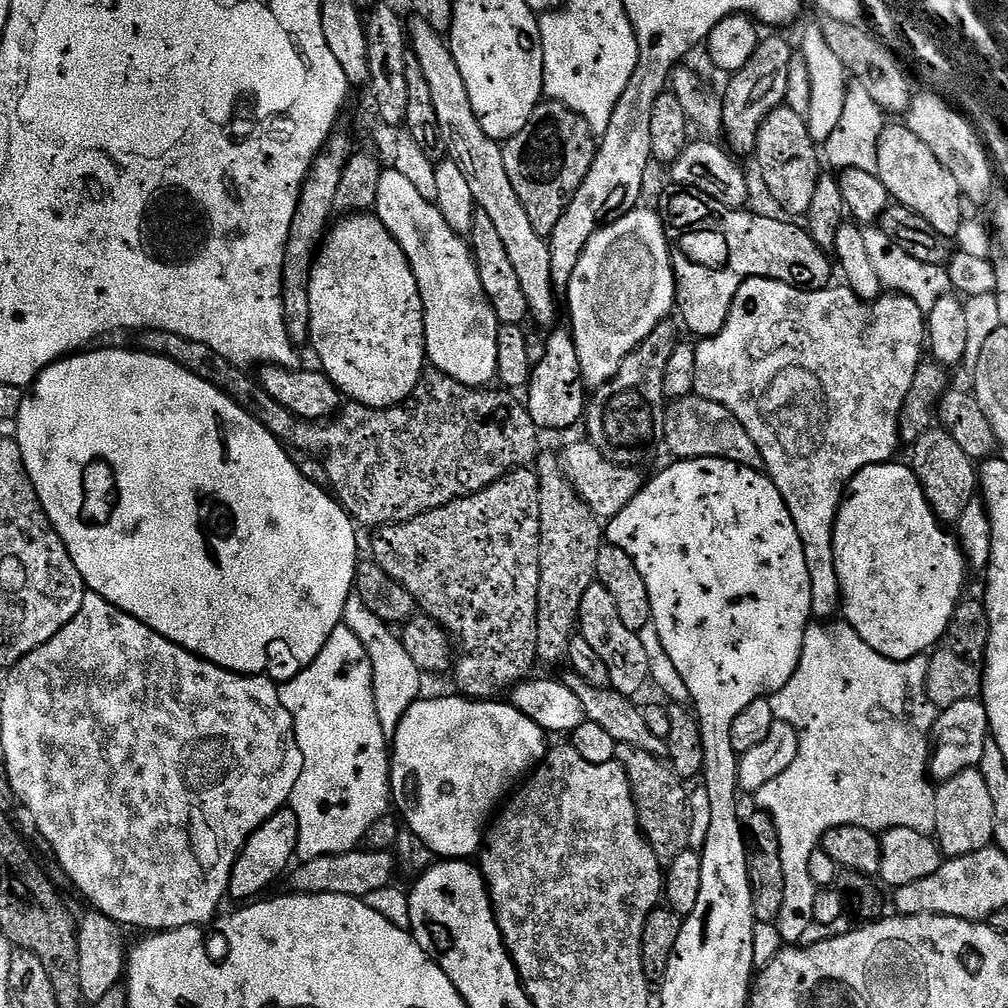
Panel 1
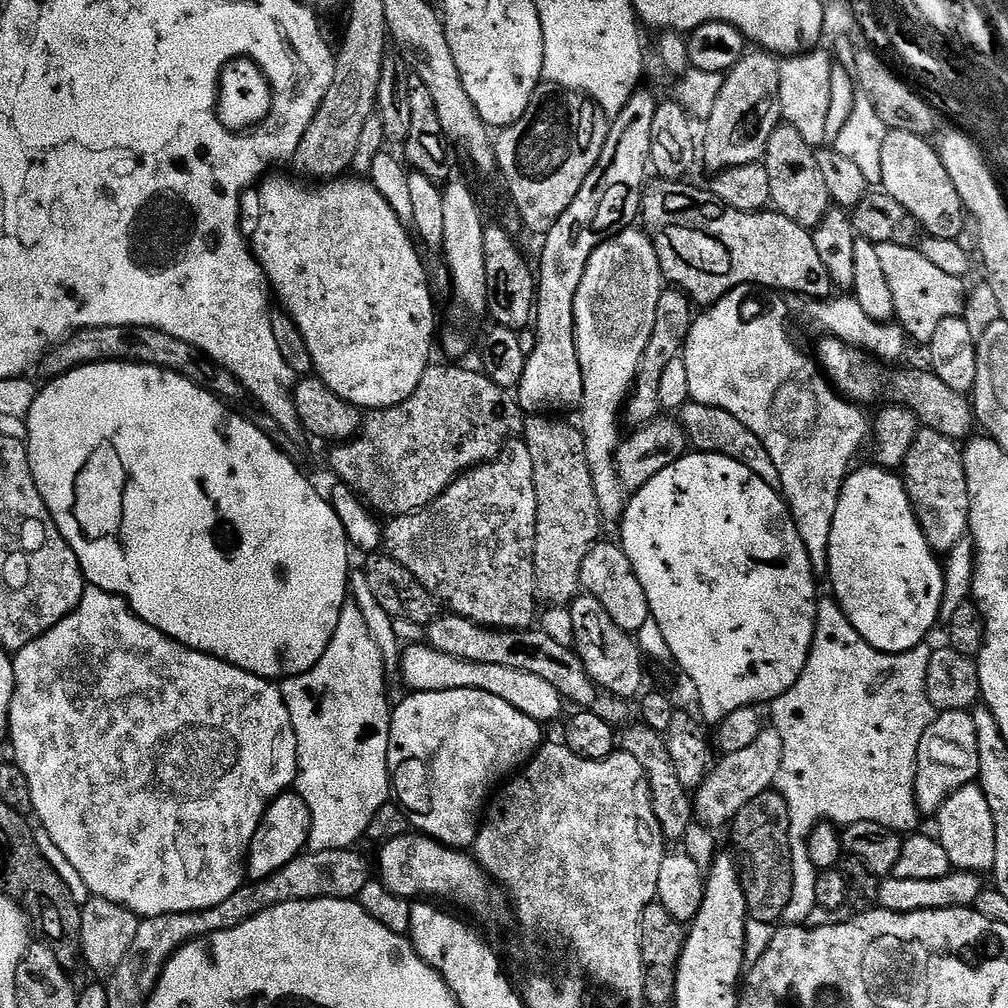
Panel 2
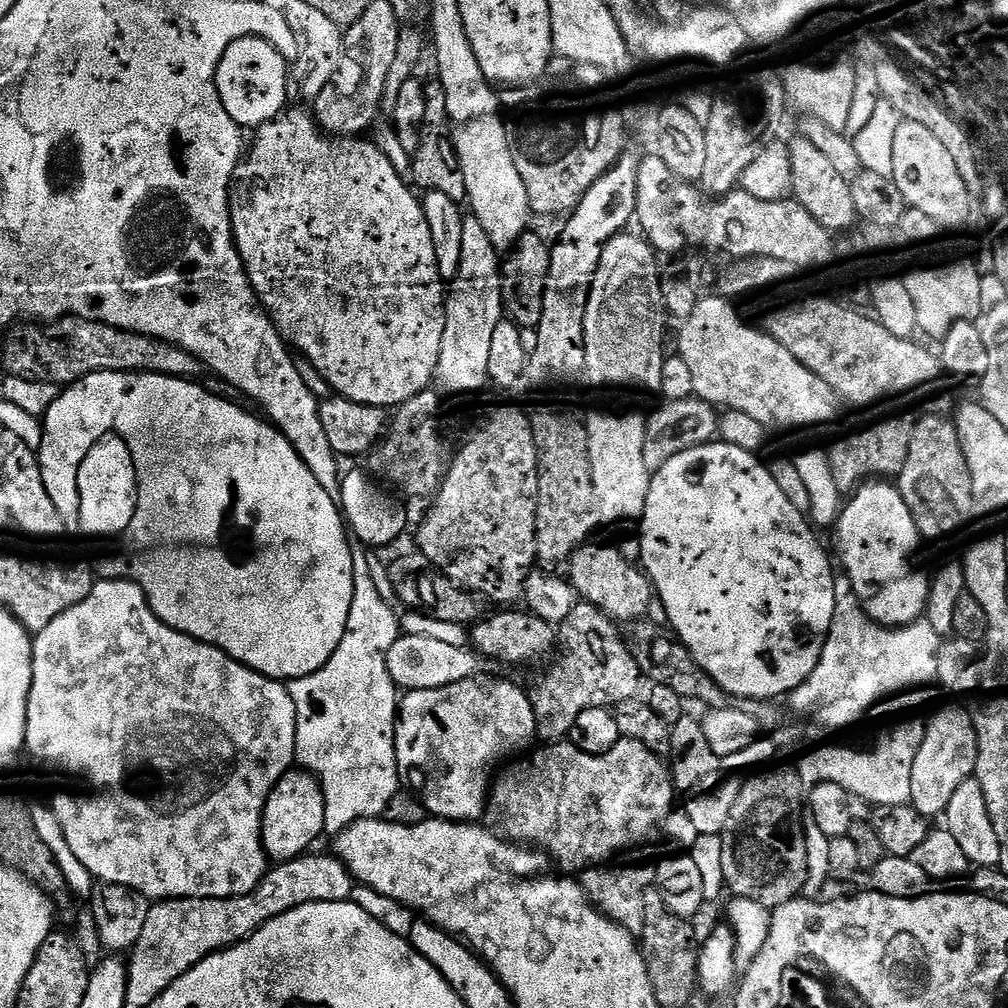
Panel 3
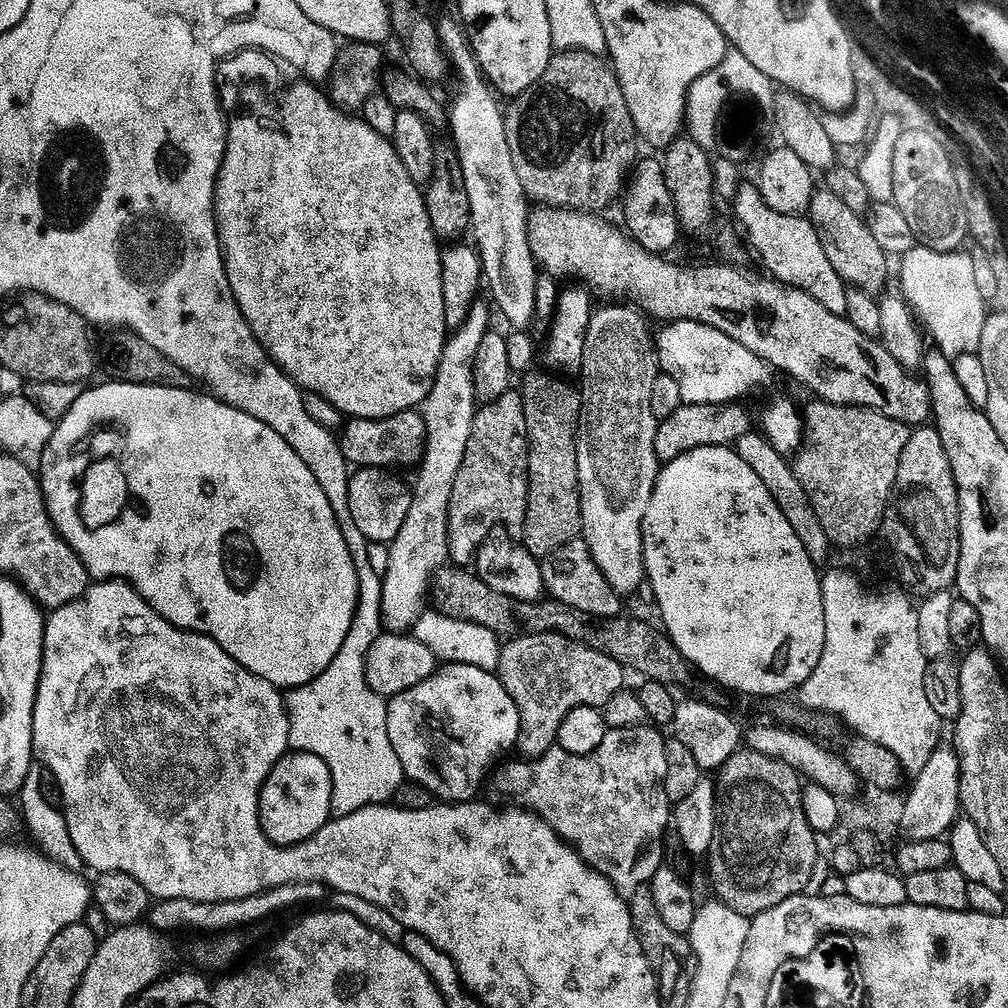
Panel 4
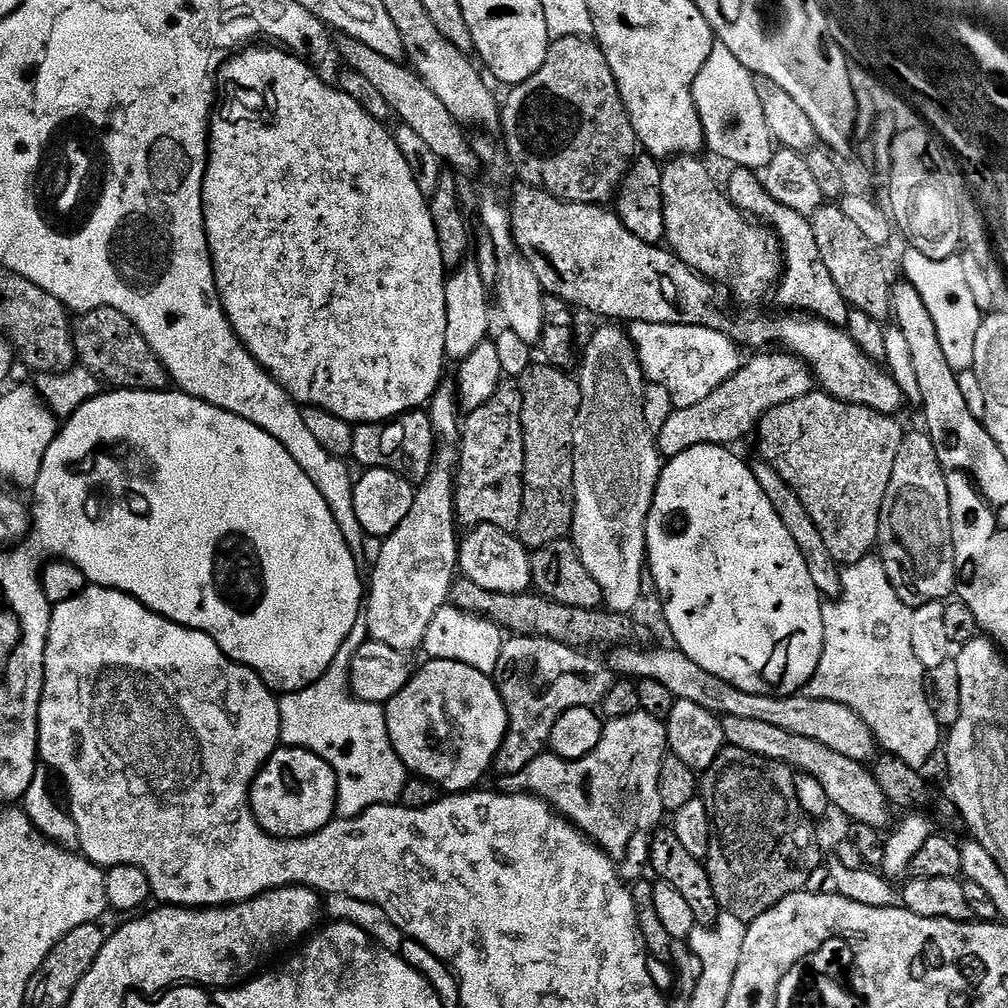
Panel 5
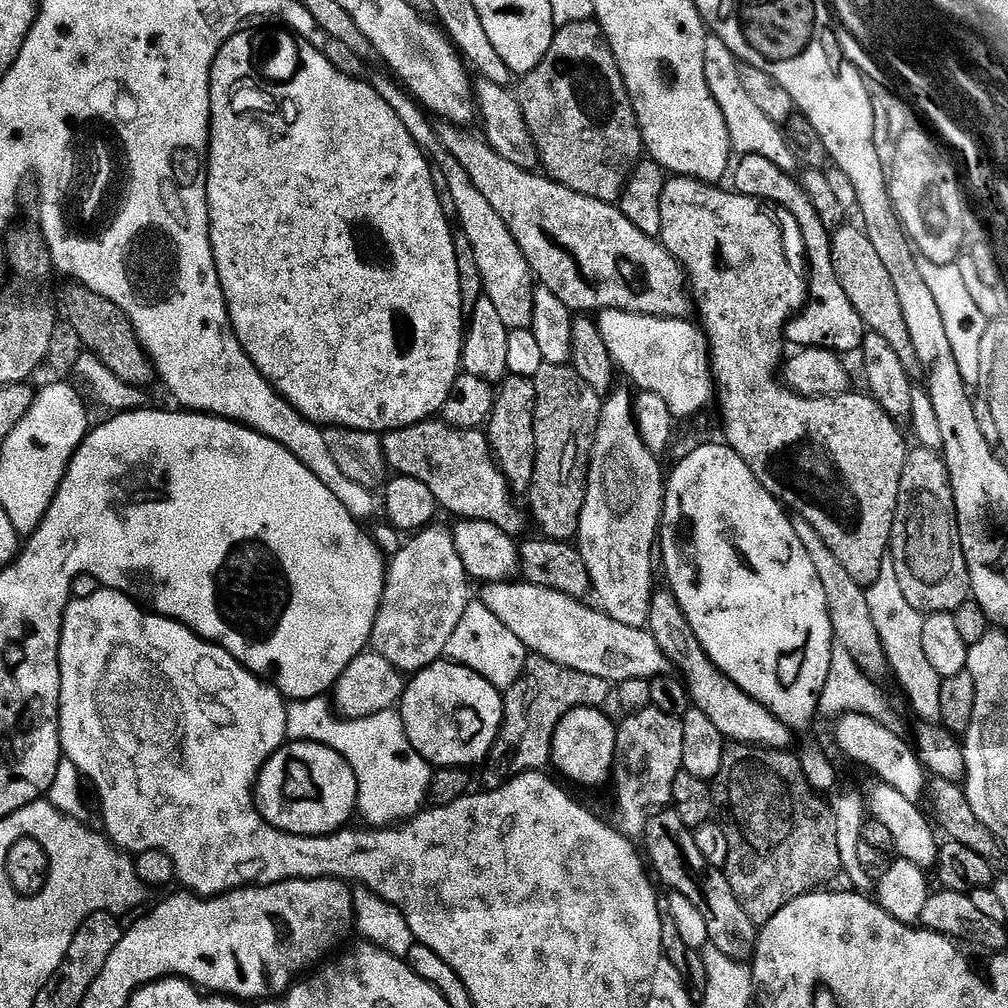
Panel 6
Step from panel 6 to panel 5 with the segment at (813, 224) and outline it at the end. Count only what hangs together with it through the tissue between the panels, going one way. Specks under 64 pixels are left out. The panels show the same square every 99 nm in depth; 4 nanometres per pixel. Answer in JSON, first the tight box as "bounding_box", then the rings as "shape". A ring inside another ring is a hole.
{"bounding_box":[726,167,850,325],"shape":[[[733,167],[731,171],[732,177],[726,183],[728,199],[741,212],[767,225],[780,241],[782,279],[778,285],[778,293],[780,292],[781,302],[788,307],[785,309],[811,314],[815,319],[825,320],[828,324],[847,325],[850,305],[838,290],[834,278],[830,278],[826,262],[822,262],[822,250],[818,250],[818,238],[814,238],[811,219],[798,214],[798,210],[790,210],[790,206],[782,206],[782,202],[772,198],[764,189],[763,179],[755,171],[741,167]]]}

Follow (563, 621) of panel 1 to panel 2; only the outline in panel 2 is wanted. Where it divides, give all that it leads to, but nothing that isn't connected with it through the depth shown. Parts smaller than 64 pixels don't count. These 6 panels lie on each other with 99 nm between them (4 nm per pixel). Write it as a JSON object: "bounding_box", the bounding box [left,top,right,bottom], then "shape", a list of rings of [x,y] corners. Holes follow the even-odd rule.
{"bounding_box":[522,414,602,605],"shape":[[[532,414],[524,421],[524,431],[522,439],[524,445],[530,450],[530,462],[534,462],[534,490],[538,498],[538,514],[536,515],[536,541],[534,542],[534,574],[536,575],[536,591],[541,601],[549,600],[552,604],[571,605],[577,596],[581,595],[580,587],[580,571],[582,570],[582,562],[586,558],[586,554],[590,554],[590,550],[601,539],[600,536],[600,515],[602,509],[596,491],[594,490],[594,482],[592,481],[592,471],[588,465],[588,455],[584,449],[584,433],[575,423],[567,424],[564,420],[551,420],[548,414]]]}

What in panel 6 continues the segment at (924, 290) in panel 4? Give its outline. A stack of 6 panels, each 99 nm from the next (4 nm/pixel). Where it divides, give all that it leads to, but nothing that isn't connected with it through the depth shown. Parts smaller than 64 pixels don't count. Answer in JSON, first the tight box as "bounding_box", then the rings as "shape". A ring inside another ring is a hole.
{"bounding_box":[914,256,988,386],"shape":[[[920,256],[914,260],[914,264],[938,306],[946,331],[946,338],[950,343],[950,350],[954,356],[955,365],[958,366],[959,376],[963,378],[966,386],[976,385],[978,380],[979,344],[988,323],[987,318],[980,312],[974,299],[970,297],[970,292],[966,288],[957,263],[936,264]]]}

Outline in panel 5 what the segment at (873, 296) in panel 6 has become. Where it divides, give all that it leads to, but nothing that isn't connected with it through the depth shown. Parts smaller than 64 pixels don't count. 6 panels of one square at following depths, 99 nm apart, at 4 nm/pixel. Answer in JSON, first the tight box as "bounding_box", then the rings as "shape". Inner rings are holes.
{"bounding_box":[810,203,893,322],"shape":[[[825,203],[823,208],[819,208],[810,217],[814,238],[818,238],[818,250],[822,250],[822,262],[826,262],[826,270],[830,270],[830,278],[838,286],[838,290],[848,301],[853,309],[864,311],[878,321],[884,322],[892,316],[892,290],[893,281],[888,281],[888,272],[884,269],[884,264],[880,261],[881,254],[878,248],[867,240],[865,234],[858,230],[857,223],[853,219],[846,218],[846,214],[835,203]]]}

